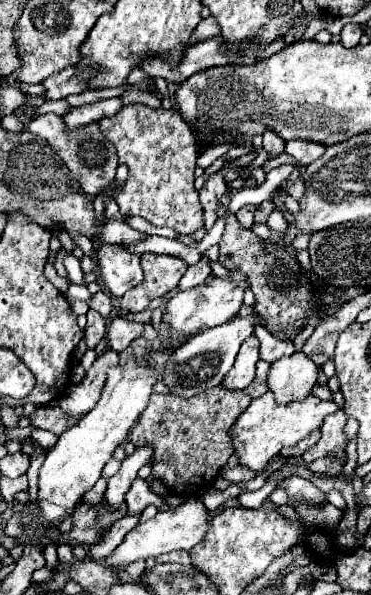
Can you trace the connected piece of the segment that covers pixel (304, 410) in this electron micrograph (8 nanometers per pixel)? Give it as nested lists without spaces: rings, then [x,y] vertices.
[[[272,391],[260,395],[250,403],[250,407],[236,419],[232,427],[232,439],[234,447],[240,455],[240,463],[246,465],[252,471],[262,471],[284,447],[294,447],[298,441],[312,435],[316,429],[322,427],[324,417],[330,413],[336,413],[338,405],[334,401],[322,401],[314,395],[306,397],[304,401],[292,401],[292,403],[276,403]]]

